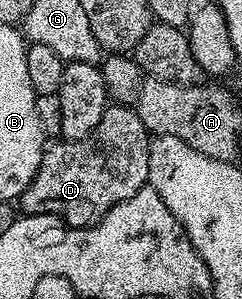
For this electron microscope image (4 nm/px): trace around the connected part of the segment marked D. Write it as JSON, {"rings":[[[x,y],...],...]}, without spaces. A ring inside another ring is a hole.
{"rings":[[[108,105],[105,116],[101,116],[101,124],[89,132],[81,140],[59,140],[56,146],[48,145],[43,152],[39,171],[29,188],[18,199],[17,206],[24,215],[53,214],[62,218],[71,228],[90,228],[96,222],[103,221],[104,216],[117,204],[128,202],[141,187],[148,185],[149,152],[152,135],[147,133],[145,124],[141,124],[139,115],[129,106]]]}

